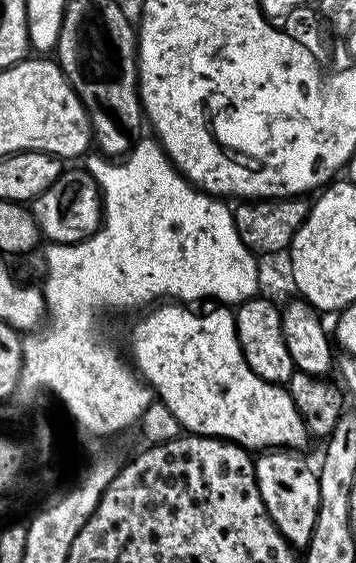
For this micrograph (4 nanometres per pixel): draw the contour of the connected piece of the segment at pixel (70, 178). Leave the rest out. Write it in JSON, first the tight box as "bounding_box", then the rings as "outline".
{"bounding_box":[34,169,102,244],"outline":[[[65,169],[46,192],[34,199],[34,217],[41,235],[52,244],[75,244],[91,238],[102,225],[102,191],[87,169]]]}

